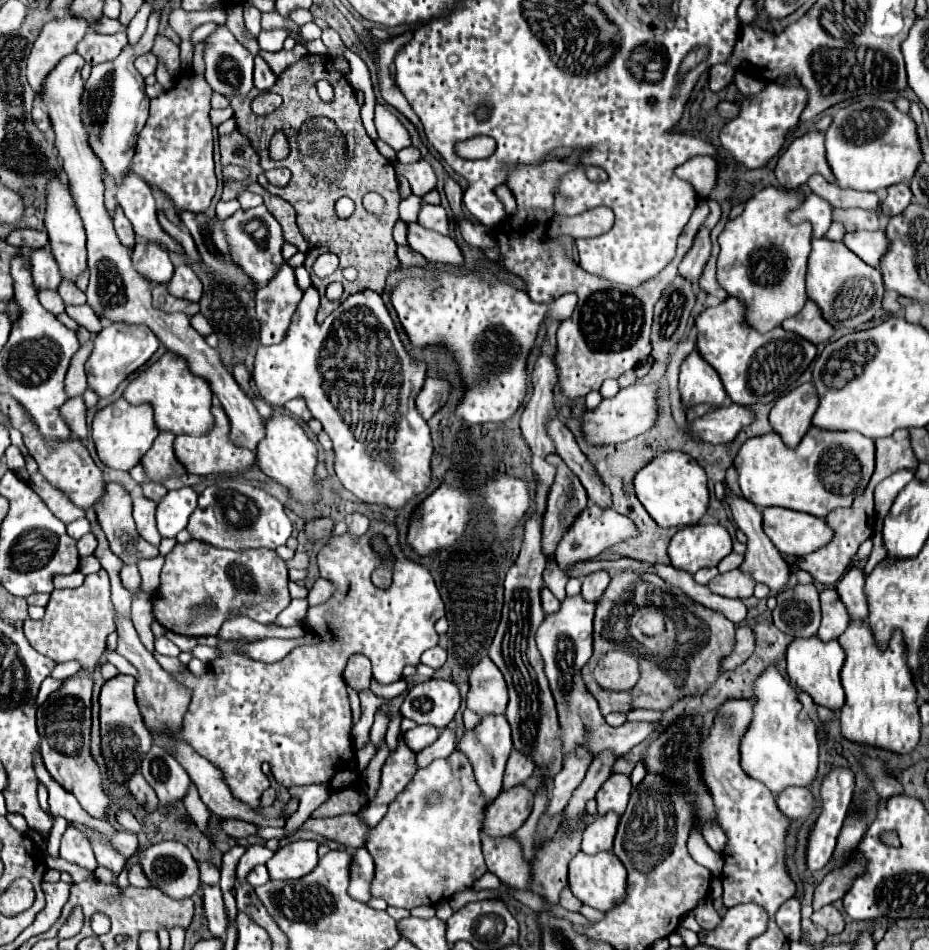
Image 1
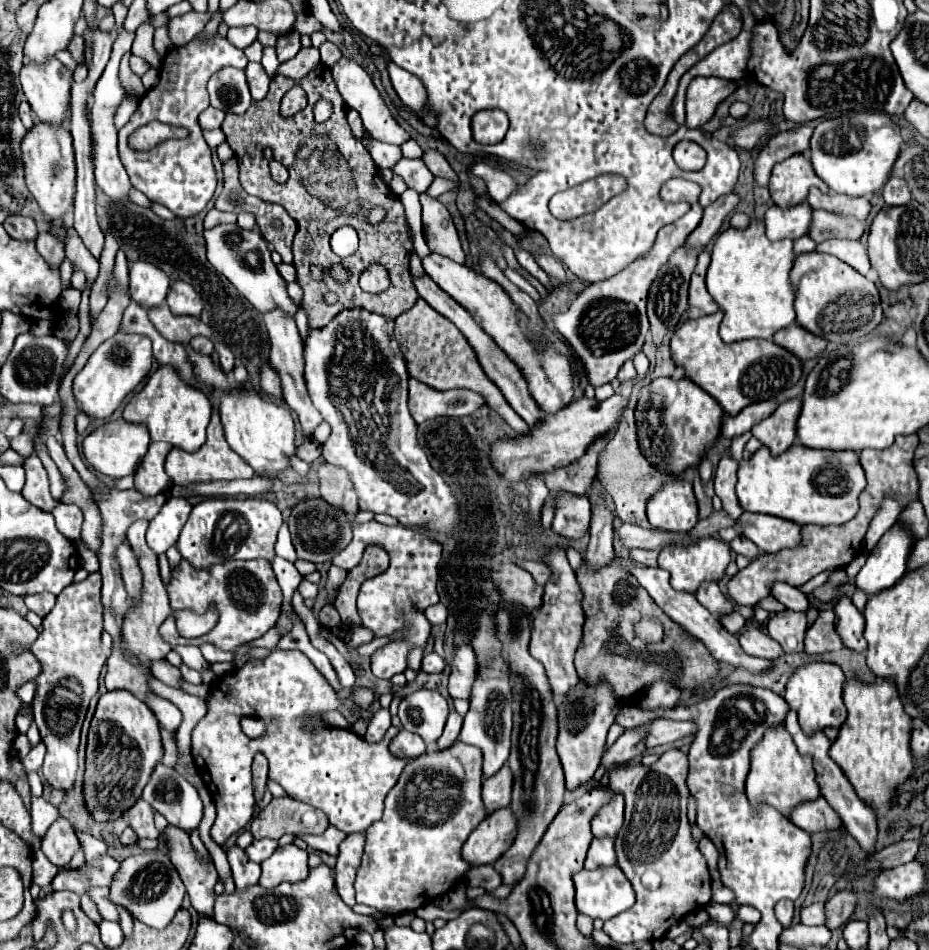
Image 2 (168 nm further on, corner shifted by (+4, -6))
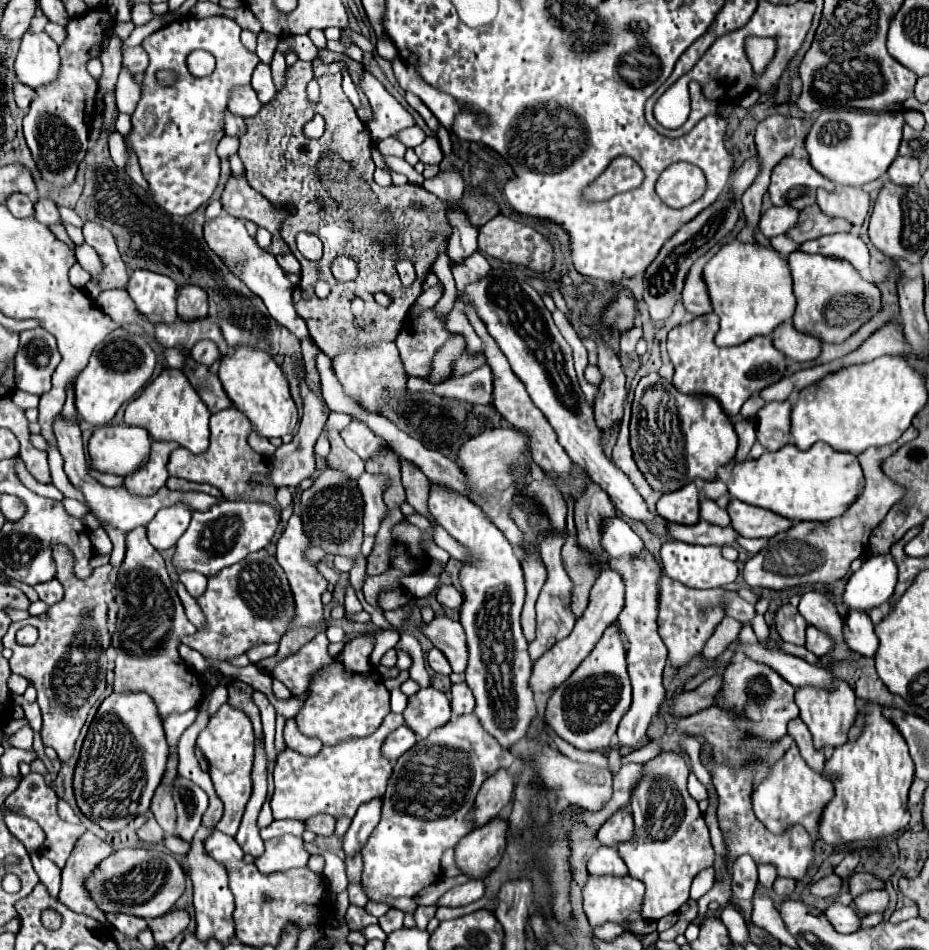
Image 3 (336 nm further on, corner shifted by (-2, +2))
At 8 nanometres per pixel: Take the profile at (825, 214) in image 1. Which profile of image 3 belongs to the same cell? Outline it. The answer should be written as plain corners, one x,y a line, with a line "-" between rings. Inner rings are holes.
771,207
761,217
763,217
763,221
759,221
759,227
763,227
761,231
765,233
765,237
773,239
781,233
787,233
791,227
795,227
795,223
799,221
799,209
795,209
795,207

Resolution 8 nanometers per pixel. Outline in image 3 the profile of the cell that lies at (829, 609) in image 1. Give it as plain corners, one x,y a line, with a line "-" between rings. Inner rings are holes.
809,625
807,627
807,643
805,643
805,647
809,651
813,651
817,657
823,657
835,647
835,639
831,639
831,635
827,635
825,631
817,631
817,627

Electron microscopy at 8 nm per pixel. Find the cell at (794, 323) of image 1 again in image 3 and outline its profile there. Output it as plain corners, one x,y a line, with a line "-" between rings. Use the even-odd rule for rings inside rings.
791,323
773,331
773,345
795,361
813,361
821,353
821,339
797,331

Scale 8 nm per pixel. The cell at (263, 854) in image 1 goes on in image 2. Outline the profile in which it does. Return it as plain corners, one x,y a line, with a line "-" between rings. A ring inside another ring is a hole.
265,837
265,839
255,839
245,851
247,851
249,859
255,859
255,863
261,863
261,861
267,859
277,847
279,847
277,839
269,839
269,837

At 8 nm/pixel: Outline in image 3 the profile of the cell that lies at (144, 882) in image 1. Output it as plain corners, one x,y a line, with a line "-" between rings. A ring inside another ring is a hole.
87,831
75,845
75,851
67,859
63,867
63,883
59,899
73,911
89,915
99,923
107,925
107,917
99,911
97,903
87,895
87,879
95,867
113,853
111,845
105,839
99,839
91,831

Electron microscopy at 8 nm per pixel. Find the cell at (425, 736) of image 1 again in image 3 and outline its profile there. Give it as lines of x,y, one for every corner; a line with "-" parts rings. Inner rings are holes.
403,725
403,727
399,727
397,731
393,731
393,733
385,739
385,743
383,743
383,755
385,755
387,759
395,761
395,759
399,759
405,751
409,751
409,747
413,747
415,743
417,743
417,735
415,735
407,725

